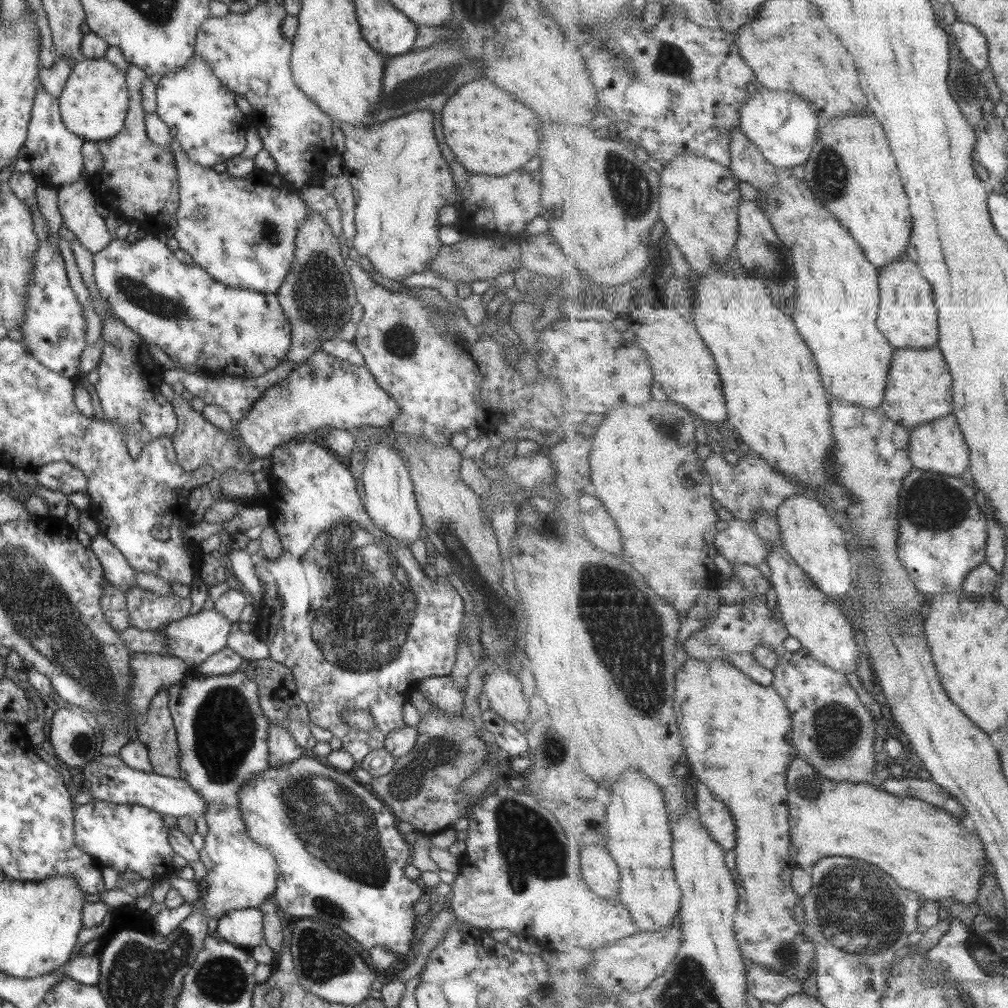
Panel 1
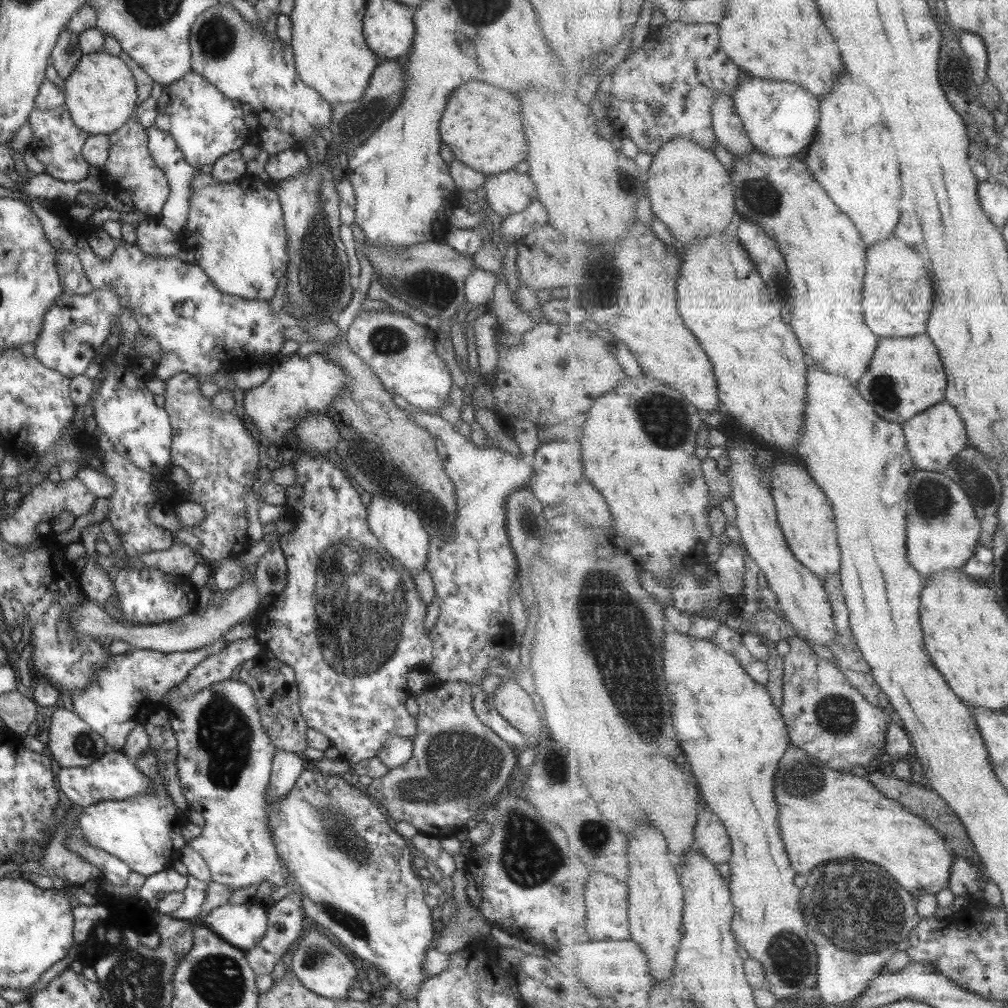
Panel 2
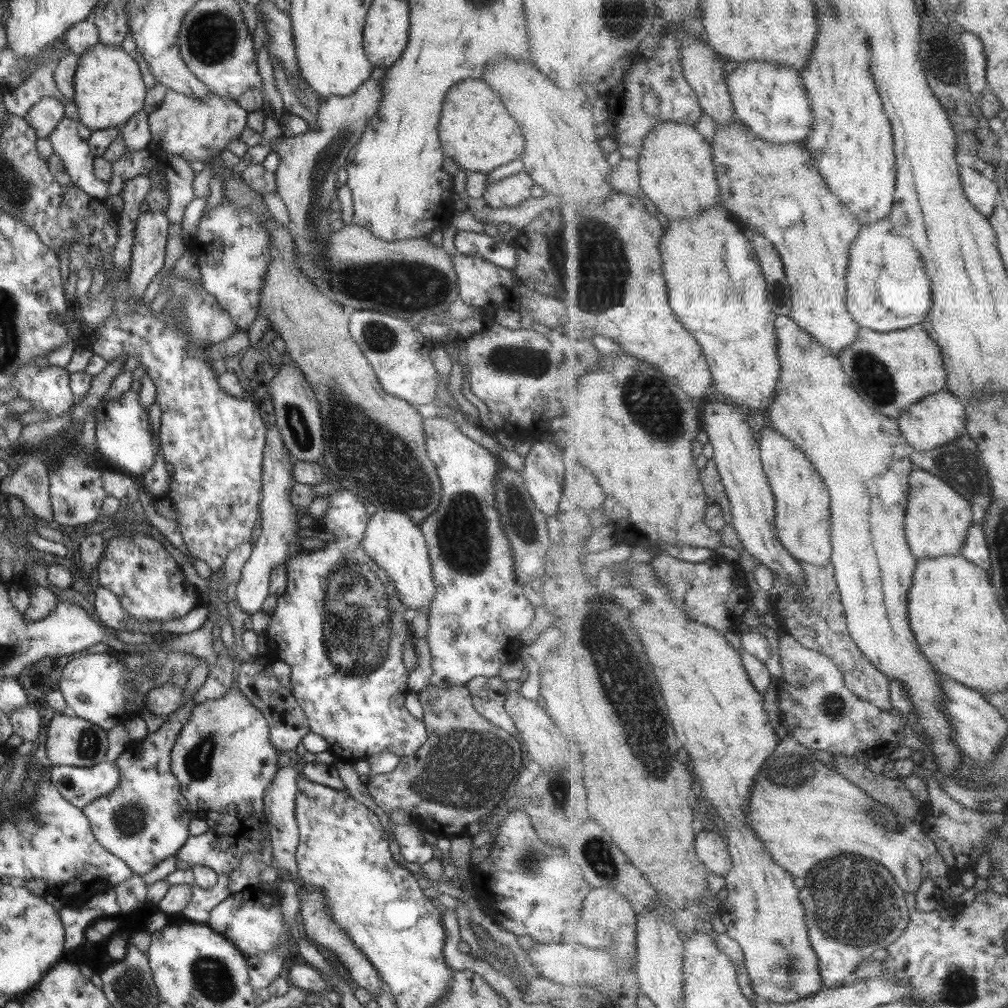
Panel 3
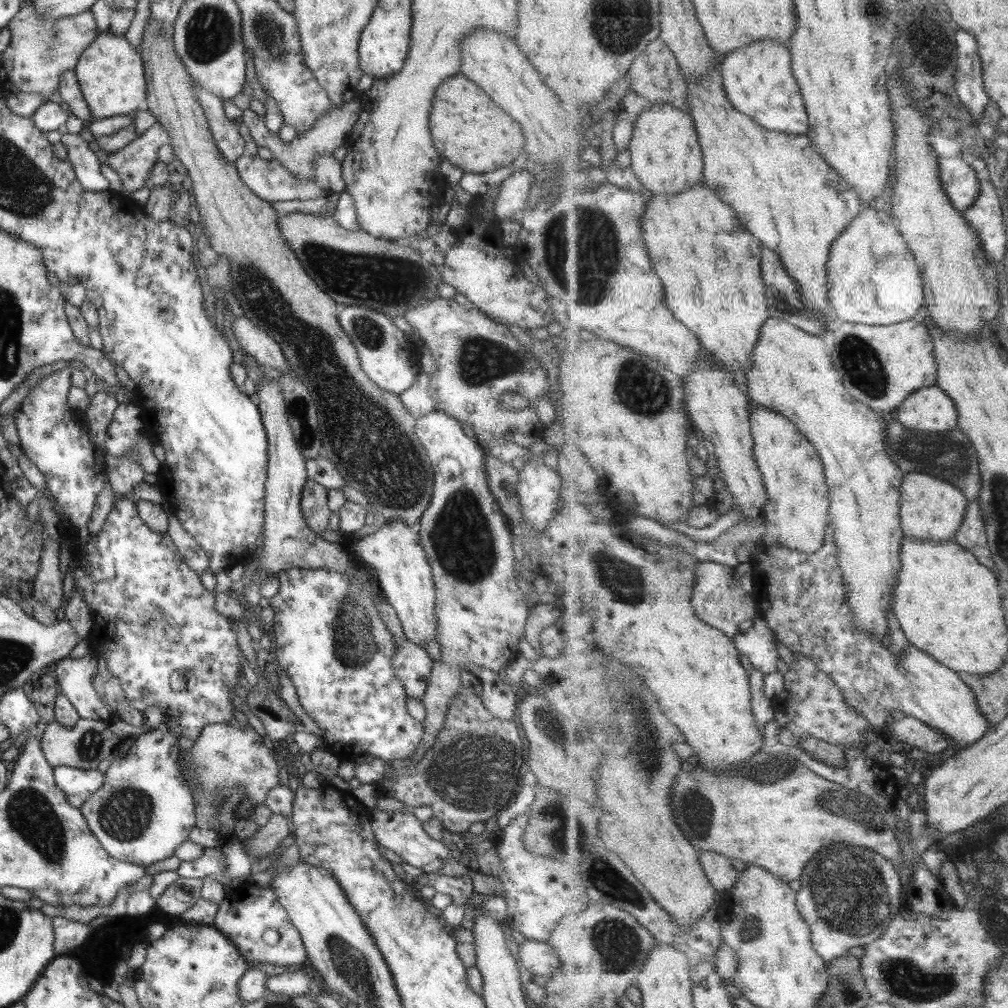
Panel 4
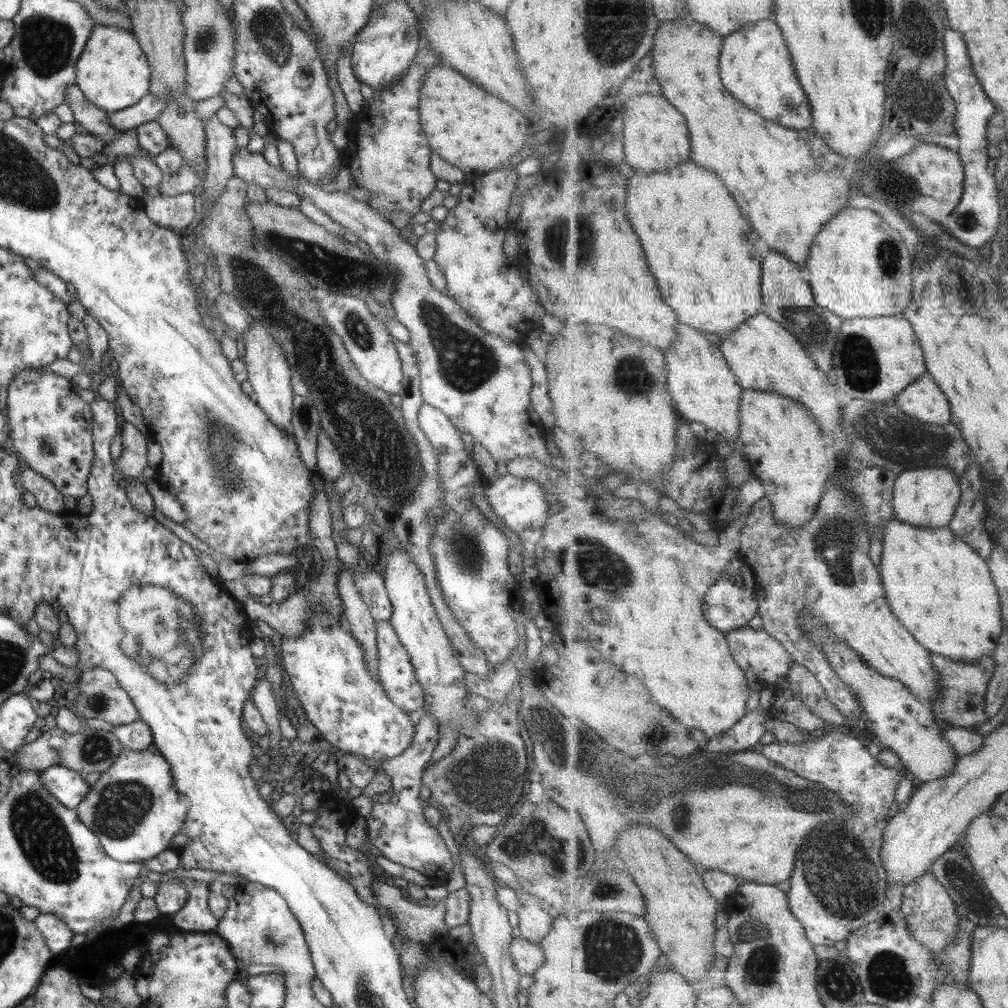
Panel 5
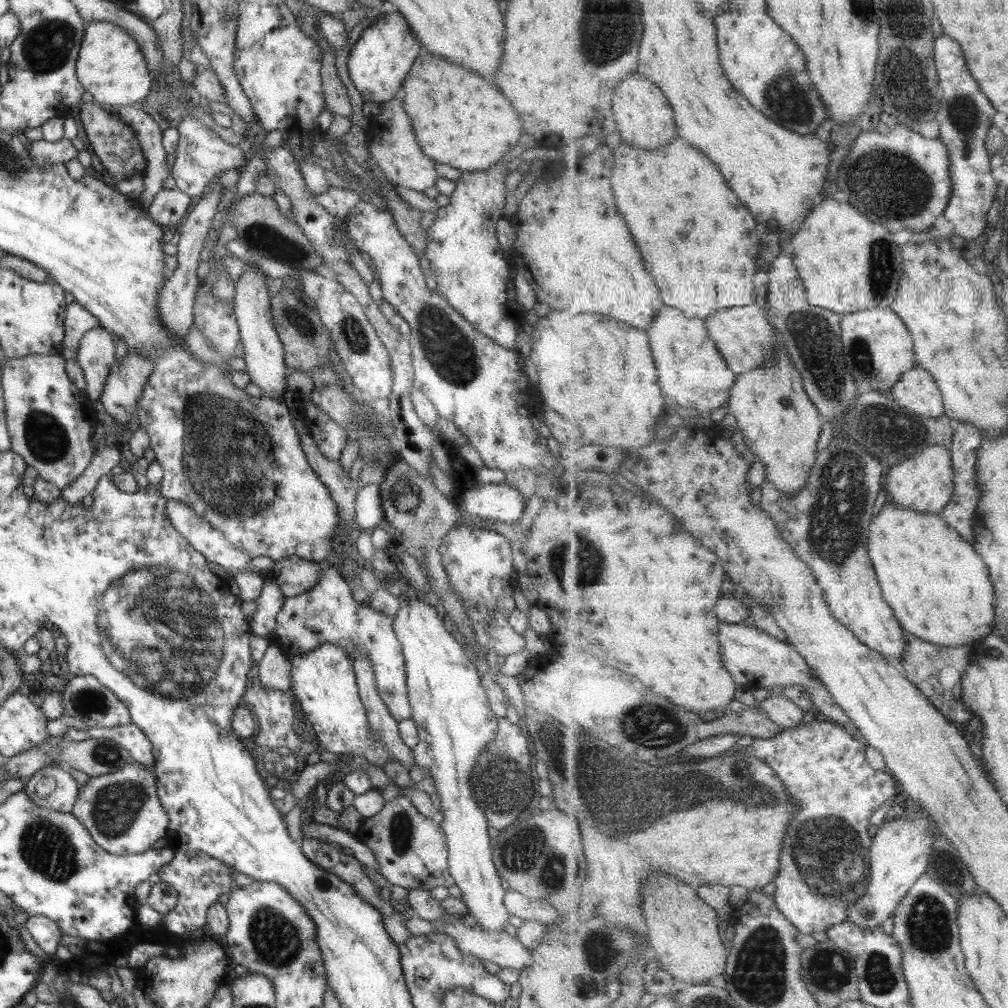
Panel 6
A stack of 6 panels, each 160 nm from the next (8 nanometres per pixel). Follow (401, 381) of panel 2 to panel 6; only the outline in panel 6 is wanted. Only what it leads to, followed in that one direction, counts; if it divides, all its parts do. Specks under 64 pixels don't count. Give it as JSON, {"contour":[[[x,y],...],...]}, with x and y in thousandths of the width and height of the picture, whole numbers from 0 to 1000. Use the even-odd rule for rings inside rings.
{"contour":[[[297,265],[293,268],[293,273],[297,278],[297,286],[313,300],[314,313],[326,329],[332,350],[348,375],[350,383],[364,396],[385,395],[389,380],[386,354],[375,338],[368,321],[362,315],[356,300],[342,289],[338,282],[321,270],[306,269]]]}

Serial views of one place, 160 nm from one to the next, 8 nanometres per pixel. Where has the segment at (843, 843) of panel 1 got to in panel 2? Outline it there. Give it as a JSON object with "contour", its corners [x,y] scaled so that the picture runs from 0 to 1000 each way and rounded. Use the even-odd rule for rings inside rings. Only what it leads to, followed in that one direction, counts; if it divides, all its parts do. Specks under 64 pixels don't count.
{"contour":[[[785,736],[780,749],[774,754],[769,777],[769,789],[773,796],[773,822],[786,860],[792,867],[802,868],[818,853],[848,849],[875,859],[908,889],[913,890],[915,886],[930,887],[935,881],[940,881],[947,846],[941,843],[938,831],[916,811],[904,807],[891,795],[876,789],[854,766],[838,768],[825,764],[814,753],[801,748]]]}

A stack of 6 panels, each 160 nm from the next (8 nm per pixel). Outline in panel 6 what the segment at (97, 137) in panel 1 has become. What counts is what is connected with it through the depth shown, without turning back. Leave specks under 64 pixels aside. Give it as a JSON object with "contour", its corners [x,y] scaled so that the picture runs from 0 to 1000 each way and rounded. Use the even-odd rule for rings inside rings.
{"contour":[[[98,19],[85,22],[75,60],[75,76],[87,100],[114,105],[139,103],[153,87],[137,44],[119,26]]]}

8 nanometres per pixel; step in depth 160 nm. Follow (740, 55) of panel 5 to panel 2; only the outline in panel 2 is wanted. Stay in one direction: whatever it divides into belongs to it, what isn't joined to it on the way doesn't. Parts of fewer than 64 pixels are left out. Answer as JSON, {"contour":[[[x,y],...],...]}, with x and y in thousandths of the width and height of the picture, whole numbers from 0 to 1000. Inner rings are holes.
{"contour":[[[745,75],[733,82],[726,96],[746,142],[754,150],[768,156],[793,155],[811,137],[814,99],[791,82]]]}

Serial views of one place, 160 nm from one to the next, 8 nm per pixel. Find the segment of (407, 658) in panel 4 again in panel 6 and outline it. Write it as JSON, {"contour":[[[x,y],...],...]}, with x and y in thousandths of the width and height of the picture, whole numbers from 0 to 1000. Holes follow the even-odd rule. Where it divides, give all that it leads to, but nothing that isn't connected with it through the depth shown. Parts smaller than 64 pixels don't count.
{"contour":[[[332,564],[316,565],[313,580],[305,587],[282,592],[274,611],[273,638],[286,650],[303,649],[327,637],[342,646],[347,656],[351,645],[361,645],[370,666],[371,678],[385,707],[393,716],[407,712],[403,691],[401,651],[389,622],[389,612],[351,596],[347,581]]]}

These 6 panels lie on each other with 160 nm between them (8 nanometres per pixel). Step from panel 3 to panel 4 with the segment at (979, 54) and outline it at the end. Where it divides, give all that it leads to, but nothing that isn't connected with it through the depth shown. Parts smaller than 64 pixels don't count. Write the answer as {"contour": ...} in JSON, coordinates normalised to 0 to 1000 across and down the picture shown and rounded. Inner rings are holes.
{"contour":[[[957,30],[949,32],[948,45],[950,50],[949,93],[966,117],[973,119],[984,98],[975,85],[975,62],[973,62],[973,56],[969,54],[971,46],[967,36]]]}

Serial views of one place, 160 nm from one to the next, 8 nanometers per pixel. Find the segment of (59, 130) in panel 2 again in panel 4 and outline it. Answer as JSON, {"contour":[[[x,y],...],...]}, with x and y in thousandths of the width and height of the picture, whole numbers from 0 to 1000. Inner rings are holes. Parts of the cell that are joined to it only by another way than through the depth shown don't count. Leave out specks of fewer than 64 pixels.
{"contour":[[[62,127],[61,143],[65,147],[65,158],[72,164],[73,175],[87,189],[105,189],[106,179],[98,170],[98,160],[78,133],[66,132]]]}

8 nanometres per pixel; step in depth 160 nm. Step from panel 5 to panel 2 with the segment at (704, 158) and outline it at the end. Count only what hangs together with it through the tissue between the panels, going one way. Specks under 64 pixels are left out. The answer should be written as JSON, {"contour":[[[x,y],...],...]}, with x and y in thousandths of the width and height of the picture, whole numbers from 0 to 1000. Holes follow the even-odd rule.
{"contour":[[[749,148],[745,153],[739,154],[738,156],[728,155],[727,159],[728,168],[726,169],[725,174],[728,188],[730,189],[730,210],[732,215],[742,216],[753,222],[753,224],[756,224],[765,236],[770,237],[774,248],[777,249],[778,255],[780,256],[780,263],[782,264],[782,272],[784,273],[785,280],[785,295],[787,296],[784,303],[787,313],[784,320],[785,325],[787,325],[791,335],[794,336],[795,343],[798,344],[799,350],[807,355],[807,358],[811,359],[817,368],[844,376],[845,380],[848,383],[851,383],[854,374],[856,374],[858,369],[862,367],[866,353],[870,351],[870,343],[872,343],[873,338],[873,334],[862,326],[860,318],[858,318],[858,302],[856,302],[856,298],[858,298],[857,280],[860,270],[859,246],[861,242],[858,240],[858,237],[855,235],[852,228],[850,228],[851,224],[844,218],[844,216],[842,216],[841,212],[838,212],[838,209],[832,208],[830,201],[826,200],[825,196],[822,196],[822,192],[818,190],[818,187],[805,175],[801,163],[795,161],[793,155],[768,156],[753,148]]]}

